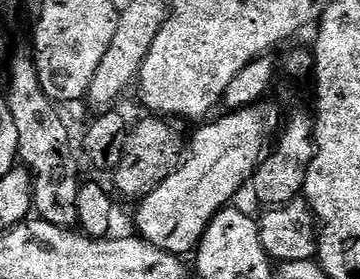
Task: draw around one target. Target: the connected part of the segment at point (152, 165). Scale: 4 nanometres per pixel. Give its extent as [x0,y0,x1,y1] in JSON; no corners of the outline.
[113,115,184,203]

